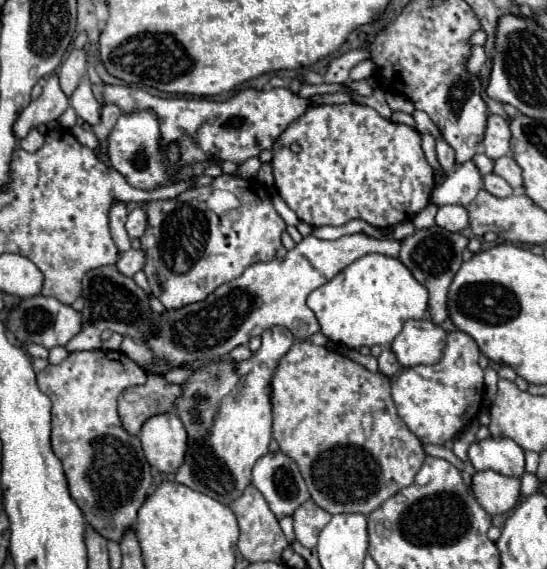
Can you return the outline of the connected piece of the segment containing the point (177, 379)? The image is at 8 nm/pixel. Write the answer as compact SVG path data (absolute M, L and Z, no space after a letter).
M172 369L172 371L168 371L168 373L164 373L164 379L166 379L166 383L184 383L188 377L192 375L192 371L190 369Z

